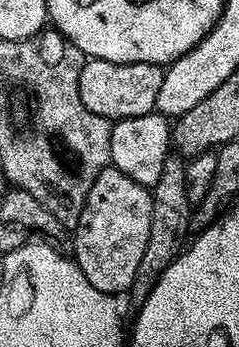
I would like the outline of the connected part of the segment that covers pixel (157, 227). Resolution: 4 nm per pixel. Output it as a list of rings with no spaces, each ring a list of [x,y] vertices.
[[[171,154],[166,157],[164,170],[160,170],[160,178],[152,185],[152,230],[148,230],[148,246],[140,254],[140,266],[136,266],[136,278],[128,290],[128,297],[134,306],[141,306],[148,294],[152,294],[152,286],[168,270],[168,266],[182,252],[188,237],[191,235],[190,214],[192,205],[188,198],[186,185],[186,160],[181,155]]]

